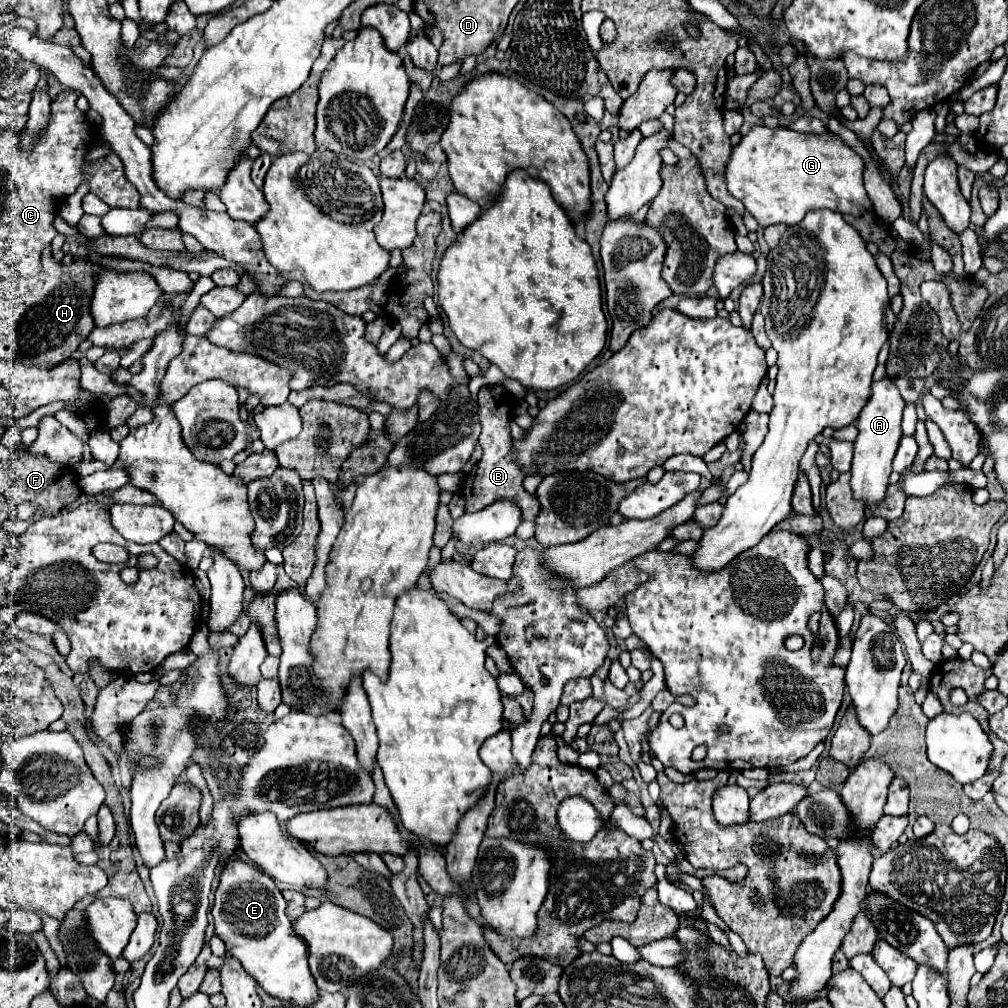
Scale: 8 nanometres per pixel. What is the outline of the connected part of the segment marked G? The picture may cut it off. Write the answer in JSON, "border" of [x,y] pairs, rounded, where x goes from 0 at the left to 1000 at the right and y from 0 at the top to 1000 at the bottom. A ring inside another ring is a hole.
{"border":[[[751,124],[725,148],[719,168],[719,182],[723,191],[739,203],[755,225],[769,221],[791,223],[805,207],[824,207],[844,213],[854,213],[864,207],[864,199],[856,186],[856,158],[830,134],[795,134],[783,126],[765,128]]]}

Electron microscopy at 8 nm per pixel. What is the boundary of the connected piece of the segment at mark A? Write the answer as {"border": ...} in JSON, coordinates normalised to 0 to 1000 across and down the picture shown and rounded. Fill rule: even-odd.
{"border":[[[878,374],[876,378],[866,380],[864,394],[858,400],[856,408],[850,416],[852,432],[848,436],[848,449],[846,449],[846,463],[844,463],[844,485],[846,493],[856,497],[858,503],[874,501],[880,493],[882,471],[884,471],[884,457],[892,443],[894,436],[894,410],[896,410],[896,396],[892,386],[886,382],[886,376]]]}

